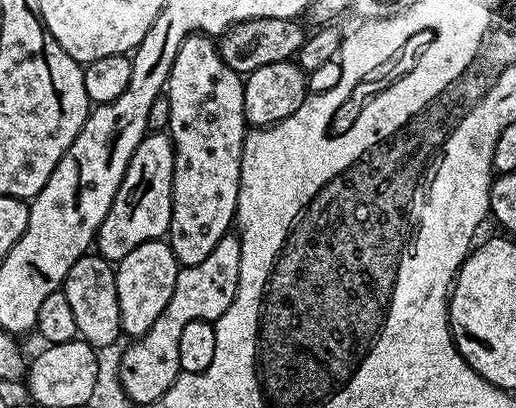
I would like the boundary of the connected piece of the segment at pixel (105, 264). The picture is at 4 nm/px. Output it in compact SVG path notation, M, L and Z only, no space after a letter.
M99 253L83 255L74 261L64 278L62 288L70 309L74 312L76 334L95 348L110 345L121 338L120 306L116 288L116 267Z

